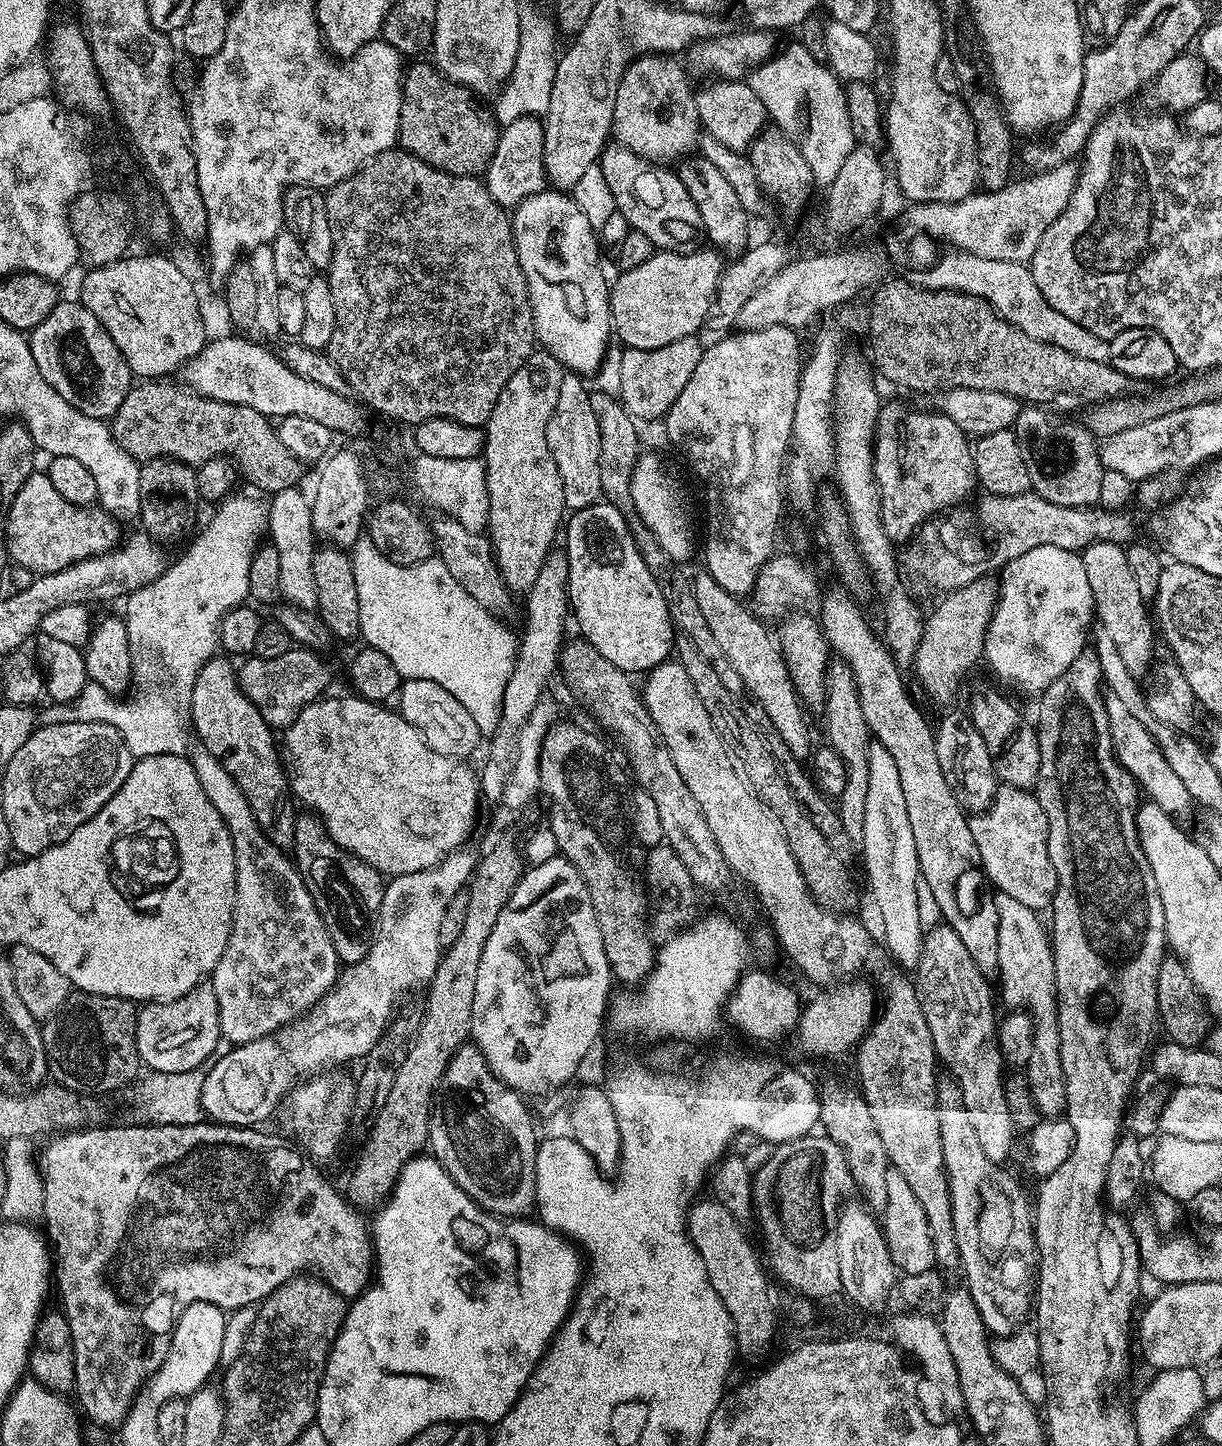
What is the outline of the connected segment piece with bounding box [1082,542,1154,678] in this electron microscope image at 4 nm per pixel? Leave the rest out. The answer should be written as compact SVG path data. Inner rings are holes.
M1098 542L1097 544L1091 544L1089 548L1083 549L1082 555L1086 566L1086 578L1090 578L1090 590L1094 594L1094 602L1096 603L1094 616L1099 627L1104 628L1106 634L1110 634L1114 646L1118 646L1118 654L1122 657L1126 670L1130 670L1130 674L1134 674L1138 678L1147 677L1154 663L1154 657L1152 657L1152 628L1154 632L1154 624L1150 619L1149 609L1148 612L1144 609L1147 608L1146 601L1138 592L1137 583L1134 574L1130 570L1125 549L1119 544Z

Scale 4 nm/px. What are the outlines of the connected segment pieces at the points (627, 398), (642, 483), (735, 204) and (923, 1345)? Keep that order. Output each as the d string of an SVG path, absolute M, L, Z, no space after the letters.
M699 335L678 338L678 342L670 342L670 346L658 346L654 350L638 350L624 348L622 354L622 390L618 397L625 410L637 421L656 420L668 415L670 406L682 394L686 382L690 382L690 374L698 362L702 362L705 345L700 345Z
M641 455L639 462L634 466L634 474L630 482L630 494L634 494L634 506L650 526L654 538L658 538L662 550L670 554L670 558L677 562L684 562L698 552L698 532L692 529L692 516L684 505L684 492L680 484L668 473L668 468L656 456Z
M693 154L679 161L678 175L682 186L686 186L690 198L694 198L698 214L702 214L703 235L707 239L708 236L712 239L711 247L724 254L729 252L729 257L739 257L750 244L750 239L748 240L750 213L742 206L737 192L730 186L730 181L707 158L699 154Z
M905 1311L896 1315L900 1316L892 1320L892 1336L897 1344L895 1347L901 1353L909 1352L920 1367L920 1381L914 1384L914 1395L926 1418L939 1421L944 1411L963 1413L964 1399L962 1386L958 1382L958 1370L954 1366L954 1354L950 1354L950 1346L946 1346L939 1319L935 1315L922 1312Z

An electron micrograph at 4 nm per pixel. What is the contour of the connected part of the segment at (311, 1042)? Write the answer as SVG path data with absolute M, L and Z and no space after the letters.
M465 846L456 848L432 868L391 877L384 885L382 906L374 924L372 945L366 958L362 958L362 962L345 967L336 985L309 1012L280 1029L278 1038L275 1035L263 1036L254 1042L229 1047L225 1056L217 1055L205 1071L202 1082L203 1115L209 1121L231 1124L234 1128L263 1125L263 1120L270 1119L272 1111L275 1113L281 1107L281 1101L292 1091L297 1081L304 1082L344 1066L340 1064L348 1064L351 1060L360 1062L367 1058L370 1050L374 1050L374 1046L384 1037L389 1024L397 1015L396 1003L407 992L412 992L415 988L423 989L434 978L434 970L442 955L439 935L446 906L454 901L459 892L467 889L477 863L478 852L471 846Z

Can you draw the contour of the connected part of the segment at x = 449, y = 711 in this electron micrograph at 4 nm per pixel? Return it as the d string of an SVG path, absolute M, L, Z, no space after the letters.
M404 680L398 693L399 700L400 716L406 718L406 722L410 722L410 726L414 726L414 730L418 730L418 734L422 734L422 738L426 742L426 746L430 746L430 750L443 756L468 758L468 755L479 746L482 734L478 730L474 718L470 718L466 706L462 706L462 702L458 702L458 698L454 698L454 694L442 690L442 686L438 686L438 682Z

